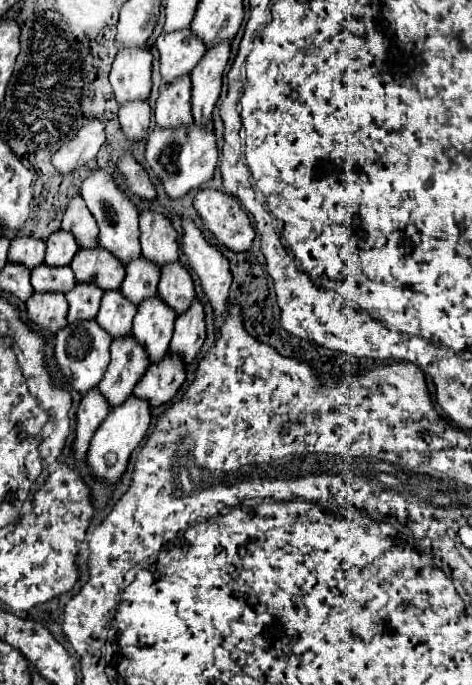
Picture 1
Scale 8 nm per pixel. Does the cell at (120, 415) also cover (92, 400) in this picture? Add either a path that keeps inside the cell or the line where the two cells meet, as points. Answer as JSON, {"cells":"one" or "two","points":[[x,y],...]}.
{"cells":"two","points":[[85,460],[92,438],[94,437],[96,430],[98,430],[98,426],[102,424],[104,418],[106,418],[106,416],[108,415],[111,406]]}

